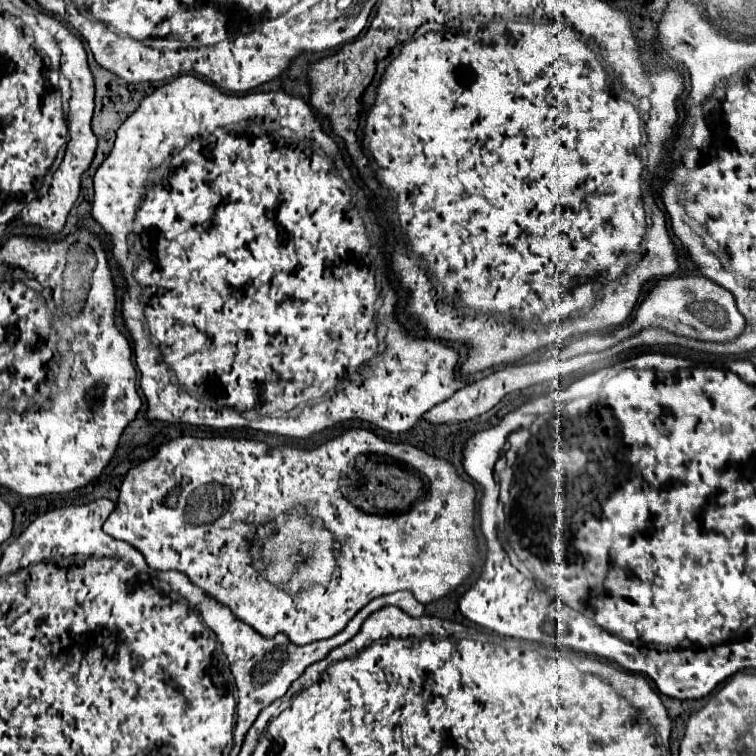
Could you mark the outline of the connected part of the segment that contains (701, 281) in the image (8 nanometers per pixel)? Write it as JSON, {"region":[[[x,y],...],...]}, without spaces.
{"region":[[[698,275],[668,277],[668,279],[660,279],[652,287],[652,291],[648,293],[644,303],[640,305],[640,309],[638,309],[638,313],[630,325],[618,327],[606,335],[584,335],[566,347],[546,351],[540,359],[548,359],[552,355],[560,355],[562,359],[568,359],[568,357],[590,353],[590,351],[604,351],[604,349],[608,349],[608,347],[612,347],[612,345],[616,345],[616,343],[620,343],[632,335],[638,335],[646,327],[660,327],[660,329],[666,329],[674,335],[696,339],[696,341],[726,343],[726,341],[732,341],[744,333],[746,319],[738,311],[734,295],[728,289],[712,283],[710,279],[698,277]]]}

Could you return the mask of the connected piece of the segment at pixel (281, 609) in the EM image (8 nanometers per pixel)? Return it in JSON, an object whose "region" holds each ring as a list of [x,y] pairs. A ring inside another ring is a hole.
{"region":[[[348,429],[348,431],[344,431],[344,433],[342,433],[342,435],[338,435],[338,437],[332,437],[332,439],[330,439],[330,441],[328,441],[328,443],[324,443],[324,445],[320,445],[320,447],[314,447],[314,449],[300,449],[300,447],[288,447],[288,445],[280,445],[280,447],[268,447],[268,445],[266,445],[266,443],[262,443],[262,441],[250,441],[250,439],[222,439],[222,437],[220,437],[220,439],[218,439],[218,437],[210,437],[210,439],[200,439],[200,437],[188,437],[188,435],[186,435],[186,437],[176,437],[176,439],[172,439],[172,441],[168,441],[168,443],[162,443],[162,445],[160,445],[160,447],[158,447],[158,449],[156,449],[156,455],[152,455],[152,457],[150,457],[150,459],[144,459],[144,463],[138,463],[138,465],[136,465],[136,467],[132,467],[132,471],[128,471],[128,473],[126,473],[126,477],[124,477],[124,481],[122,481],[122,487],[120,487],[120,495],[118,495],[118,501],[116,501],[116,509],[114,509],[114,511],[112,511],[112,513],[110,513],[110,517],[108,517],[108,519],[106,519],[106,523],[104,523],[104,533],[108,533],[108,535],[110,535],[110,537],[114,537],[114,539],[120,539],[120,541],[126,541],[126,543],[130,543],[130,545],[132,545],[132,547],[136,547],[136,549],[138,549],[138,551],[140,551],[140,553],[142,553],[142,555],[144,555],[144,559],[146,559],[146,563],[148,563],[148,567],[152,567],[152,569],[158,569],[158,571],[170,571],[170,569],[176,569],[176,571],[180,571],[180,573],[184,573],[184,575],[186,575],[186,577],[188,577],[188,579],[190,579],[190,581],[192,581],[192,583],[194,583],[194,585],[196,585],[196,587],[200,587],[200,589],[202,589],[202,591],[204,591],[204,593],[206,593],[206,595],[210,595],[210,597],[212,597],[212,599],[216,599],[216,601],[218,601],[218,603],[222,603],[222,605],[226,605],[226,607],[230,607],[230,611],[232,611],[232,613],[234,613],[234,615],[236,615],[236,617],[238,617],[238,619],[240,619],[240,621],[244,621],[244,623],[248,623],[248,625],[250,625],[250,627],[252,627],[252,629],[254,629],[254,631],[258,631],[258,633],[260,633],[260,635],[262,635],[262,637],[268,637],[268,639],[272,639],[272,637],[274,637],[274,635],[278,635],[278,633],[284,633],[284,635],[286,635],[286,637],[288,637],[288,639],[290,639],[290,641],[292,641],[292,643],[296,643],[296,645],[308,645],[308,643],[312,643],[312,641],[320,641],[320,639],[328,639],[328,637],[334,637],[334,635],[336,635],[336,633],[340,633],[340,631],[342,631],[342,629],[344,629],[344,627],[346,627],[346,625],[348,625],[348,621],[350,621],[350,619],[352,619],[352,617],[354,617],[354,615],[356,615],[356,613],[358,613],[358,611],[360,611],[360,609],[362,609],[362,607],[364,607],[364,605],[368,605],[368,603],[370,603],[370,601],[372,601],[372,599],[376,599],[376,597],[380,597],[380,595],[388,595],[388,593],[396,593],[396,591],[406,591],[406,589],[408,589],[408,591],[412,591],[412,593],[414,593],[414,597],[416,597],[416,599],[418,599],[418,601],[420,601],[420,603],[424,603],[424,605],[426,605],[426,603],[432,603],[432,601],[436,601],[436,599],[440,599],[440,597],[446,597],[446,595],[448,595],[448,593],[452,593],[452,591],[454,591],[454,589],[458,589],[458,587],[460,587],[460,585],[462,585],[462,583],[464,583],[464,581],[466,581],[466,579],[468,579],[468,577],[470,577],[470,575],[472,575],[472,573],[474,573],[474,569],[476,569],[476,565],[478,565],[478,563],[480,563],[480,551],[478,551],[478,539],[476,539],[476,533],[474,533],[474,513],[476,513],[476,511],[474,511],[474,507],[476,507],[476,488],[475,488],[475,485],[474,485],[474,483],[473,483],[473,482],[472,482],[472,481],[470,481],[470,480],[466,480],[466,479],[462,479],[462,477],[460,477],[460,475],[458,475],[458,473],[456,473],[456,469],[454,469],[454,465],[452,465],[452,463],[450,463],[450,461],[448,461],[448,459],[442,459],[442,457],[432,457],[432,455],[426,455],[426,453],[424,453],[424,451],[420,451],[420,449],[416,449],[416,447],[412,447],[412,445],[406,445],[406,443],[392,443],[392,441],[384,441],[384,439],[380,439],[380,437],[378,437],[378,435],[374,435],[374,433],[372,433],[372,431],[368,431],[368,429]],[[392,461],[402,461],[402,469],[396,469],[396,465],[394,465],[394,463],[392,463]],[[180,483],[182,483],[182,491],[180,491],[180,495],[178,495],[178,499],[176,499],[176,503],[174,503],[174,505],[164,505],[164,503],[162,503],[162,501],[164,501],[164,497],[166,497],[166,495],[168,495],[168,493],[170,493],[170,491],[172,491],[172,489],[174,489],[174,487],[176,487],[176,485],[180,485]],[[212,493],[220,493],[220,495],[224,495],[224,493],[228,493],[228,495],[230,495],[230,499],[224,499],[224,497],[220,497],[220,499],[204,499],[204,495],[212,495]],[[204,501],[206,501],[206,503],[208,503],[208,511],[200,511],[200,505],[202,505],[202,503],[204,503]],[[298,503],[306,503],[306,505],[308,505],[308,513],[310,513],[310,515],[318,515],[318,517],[322,517],[322,519],[324,519],[324,524],[323,524],[323,521],[322,521],[322,519],[320,519],[320,518],[317,518],[317,517],[310,517],[310,516],[309,516],[309,515],[308,515],[308,514],[307,514],[307,512],[306,512],[306,508],[305,508],[305,507],[304,507],[304,506],[301,506],[301,505],[300,505],[300,506],[297,506],[297,507],[296,507],[296,510],[297,510],[297,515],[292,515],[292,514],[291,514],[291,513],[290,513],[290,512],[285,512],[285,513],[283,513],[283,514],[281,514],[281,515],[279,515],[279,516],[278,516],[278,517],[277,517],[277,518],[276,518],[276,519],[275,519],[275,520],[273,520],[273,521],[272,521],[272,522],[271,522],[271,523],[270,523],[270,524],[269,524],[269,525],[266,525],[266,526],[263,526],[263,527],[259,527],[259,528],[258,528],[258,530],[257,530],[257,531],[256,531],[256,536],[255,536],[255,540],[254,540],[254,541],[253,541],[253,543],[252,543],[252,544],[251,544],[251,546],[250,546],[250,549],[249,549],[249,554],[250,554],[250,556],[251,556],[251,557],[252,557],[252,558],[253,558],[253,561],[254,561],[254,567],[255,567],[255,568],[256,568],[256,569],[257,569],[257,570],[258,570],[258,571],[259,571],[259,572],[260,572],[260,573],[261,573],[261,575],[262,575],[262,577],[263,577],[263,578],[264,578],[264,579],[266,579],[266,580],[268,580],[268,581],[269,581],[269,582],[270,582],[270,583],[272,583],[272,584],[273,584],[273,585],[270,585],[270,583],[268,583],[268,581],[264,581],[264,579],[262,579],[262,577],[260,577],[260,575],[258,575],[258,573],[256,573],[256,569],[254,569],[254,567],[252,567],[252,565],[250,565],[250,563],[252,563],[252,559],[250,559],[250,557],[248,557],[248,541],[250,541],[250,539],[252,539],[252,533],[250,533],[250,531],[254,531],[254,527],[258,527],[258,525],[262,525],[262,523],[268,523],[268,521],[270,521],[270,519],[272,519],[272,517],[274,517],[274,515],[278,515],[278,513],[282,513],[282,511],[286,511],[286,509],[290,509],[290,507],[294,507],[294,505],[298,505]],[[252,513],[254,513],[254,519],[256,519],[256,523],[246,523],[246,517],[248,517],[248,515],[252,515]],[[324,525],[326,525],[326,527],[328,527],[328,529],[330,529],[330,531],[332,531],[332,533],[334,533],[334,537],[336,537],[336,539],[338,539],[338,541],[342,541],[342,551],[340,551],[340,553],[338,553],[338,569],[336,569],[336,571],[334,571],[334,570],[335,570],[335,568],[336,568],[336,557],[335,557],[335,554],[336,554],[336,552],[337,552],[337,551],[338,551],[338,550],[340,550],[340,548],[341,548],[341,544],[340,544],[340,543],[339,543],[339,542],[337,542],[337,541],[335,541],[335,540],[334,540],[334,539],[333,539],[333,536],[332,536],[332,534],[331,534],[331,532],[330,532],[330,531],[329,531],[329,530],[327,530],[327,529],[326,529],[326,528],[325,528],[325,527],[324,527]],[[274,585],[275,585],[275,586],[277,586],[277,587],[278,587],[278,588],[280,588],[280,589],[283,589],[283,590],[285,590],[285,591],[286,591],[286,592],[287,592],[287,593],[288,593],[288,594],[290,594],[290,595],[296,595],[296,594],[297,594],[297,593],[298,593],[298,592],[299,592],[299,591],[300,591],[300,590],[301,590],[301,588],[302,588],[302,587],[307,587],[307,586],[312,586],[312,585],[316,585],[316,587],[308,587],[308,589],[302,589],[302,591],[300,591],[300,595],[298,595],[298,597],[290,597],[290,595],[286,595],[286,593],[284,593],[284,591],[280,591],[280,589],[276,589],[276,587],[274,587]]]}

